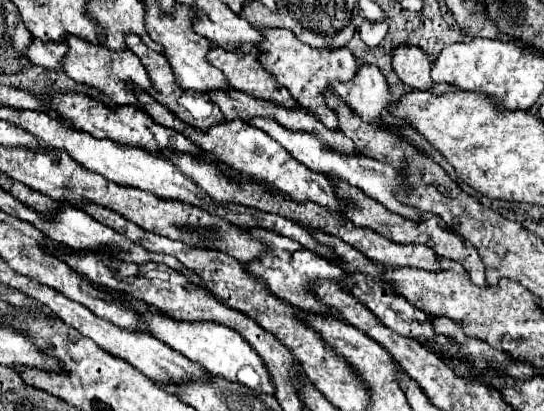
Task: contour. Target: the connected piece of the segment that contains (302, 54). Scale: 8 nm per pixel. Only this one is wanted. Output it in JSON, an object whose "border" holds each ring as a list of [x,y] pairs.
{"border":[[[257,29],[265,35],[265,43],[259,47],[261,65],[283,85],[289,89],[291,97],[313,115],[317,115],[329,129],[337,129],[335,111],[329,109],[323,101],[323,91],[329,89],[329,81],[349,81],[357,73],[357,61],[347,47],[341,49],[315,49],[307,43],[301,43],[289,29]]]}

